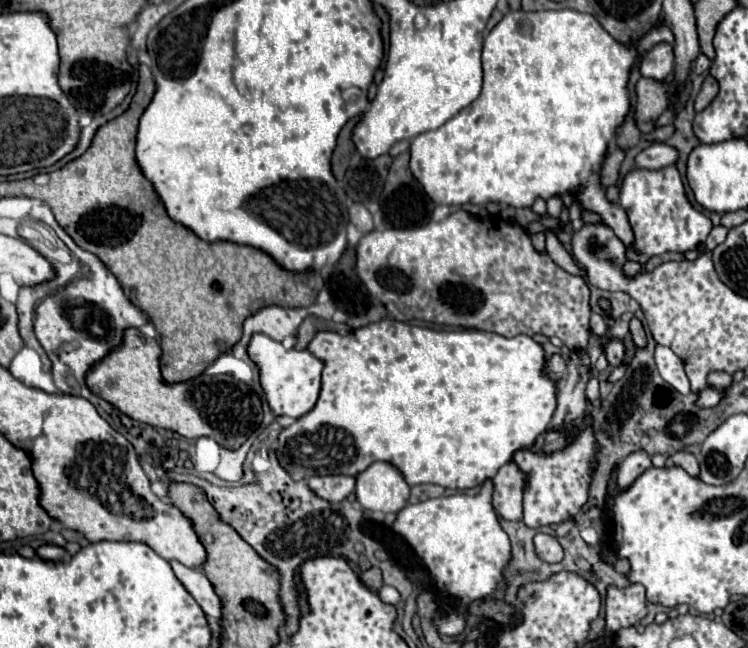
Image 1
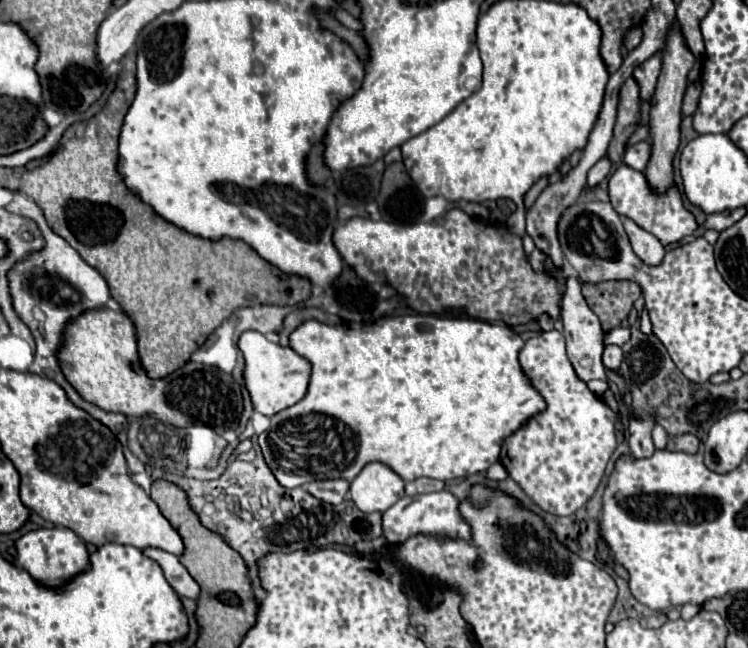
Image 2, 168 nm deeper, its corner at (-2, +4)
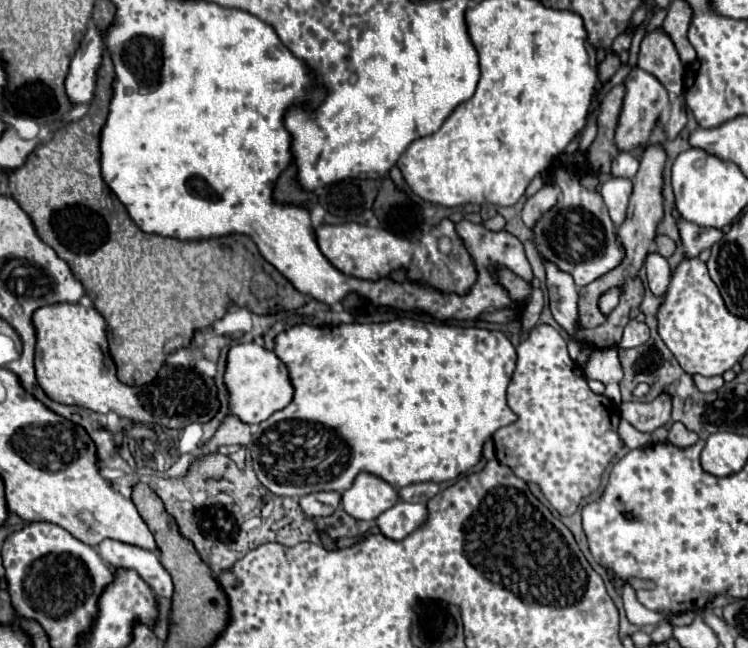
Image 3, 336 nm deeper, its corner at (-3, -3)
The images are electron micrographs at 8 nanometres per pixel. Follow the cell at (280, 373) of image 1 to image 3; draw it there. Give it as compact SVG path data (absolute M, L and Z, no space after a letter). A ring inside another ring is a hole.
M239 343L231 347L225 383L229 389L231 413L249 425L261 423L275 411L281 411L295 395L295 387L291 387L291 377L287 375L287 365L273 351L267 351L257 343Z

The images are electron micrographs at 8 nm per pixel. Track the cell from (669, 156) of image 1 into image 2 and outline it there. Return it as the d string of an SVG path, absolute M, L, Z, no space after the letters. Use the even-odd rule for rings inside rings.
M638 142L638 144L632 144L624 156L622 156L622 162L634 170L644 170L646 168L646 160L650 158L650 144L648 142Z

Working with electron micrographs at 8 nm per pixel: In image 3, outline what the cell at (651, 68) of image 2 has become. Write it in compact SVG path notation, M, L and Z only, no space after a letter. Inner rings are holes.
M639 67L631 69L631 73L625 79L625 87L627 87L627 93L625 93L617 133L615 133L615 143L617 143L619 151L631 151L637 145L645 145L649 141L653 127L657 125L657 119L661 117L663 109L669 107L667 89L659 83L659 79L655 79L655 75L647 75L647 71L639 69Z

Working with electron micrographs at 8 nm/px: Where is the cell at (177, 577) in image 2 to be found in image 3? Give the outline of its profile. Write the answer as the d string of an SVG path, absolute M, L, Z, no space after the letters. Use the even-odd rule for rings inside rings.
M105 539L97 545L97 553L111 567L135 569L159 597L173 597L173 581L167 569L159 563L159 557L153 551L139 549L121 541Z

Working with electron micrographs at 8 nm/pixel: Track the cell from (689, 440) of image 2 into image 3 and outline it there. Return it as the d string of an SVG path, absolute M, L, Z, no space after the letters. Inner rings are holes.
M673 423L669 429L669 443L675 447L691 447L697 443L697 433L687 431L681 423Z

